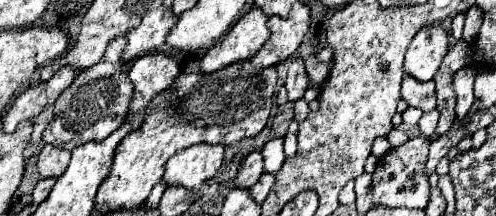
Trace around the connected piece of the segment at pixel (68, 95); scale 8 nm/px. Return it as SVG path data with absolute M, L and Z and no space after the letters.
M124 36L112 40L100 64L94 64L92 68L80 72L74 82L58 96L54 104L54 118L42 132L42 140L46 144L58 146L62 150L72 150L88 140L104 140L120 126L120 120L124 120L124 112L128 110L128 96L132 96L132 84L128 84L126 64L120 64L120 52L124 50L124 44Z

